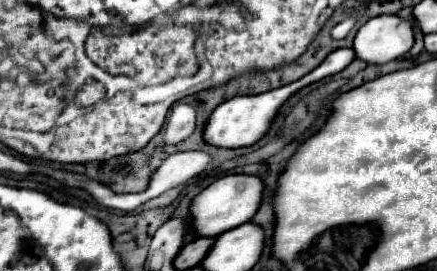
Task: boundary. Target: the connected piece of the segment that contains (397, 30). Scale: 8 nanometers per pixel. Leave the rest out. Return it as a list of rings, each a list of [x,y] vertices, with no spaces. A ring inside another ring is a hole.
[[[375,16],[355,36],[355,58],[367,64],[387,64],[413,46],[413,24],[399,16]]]

